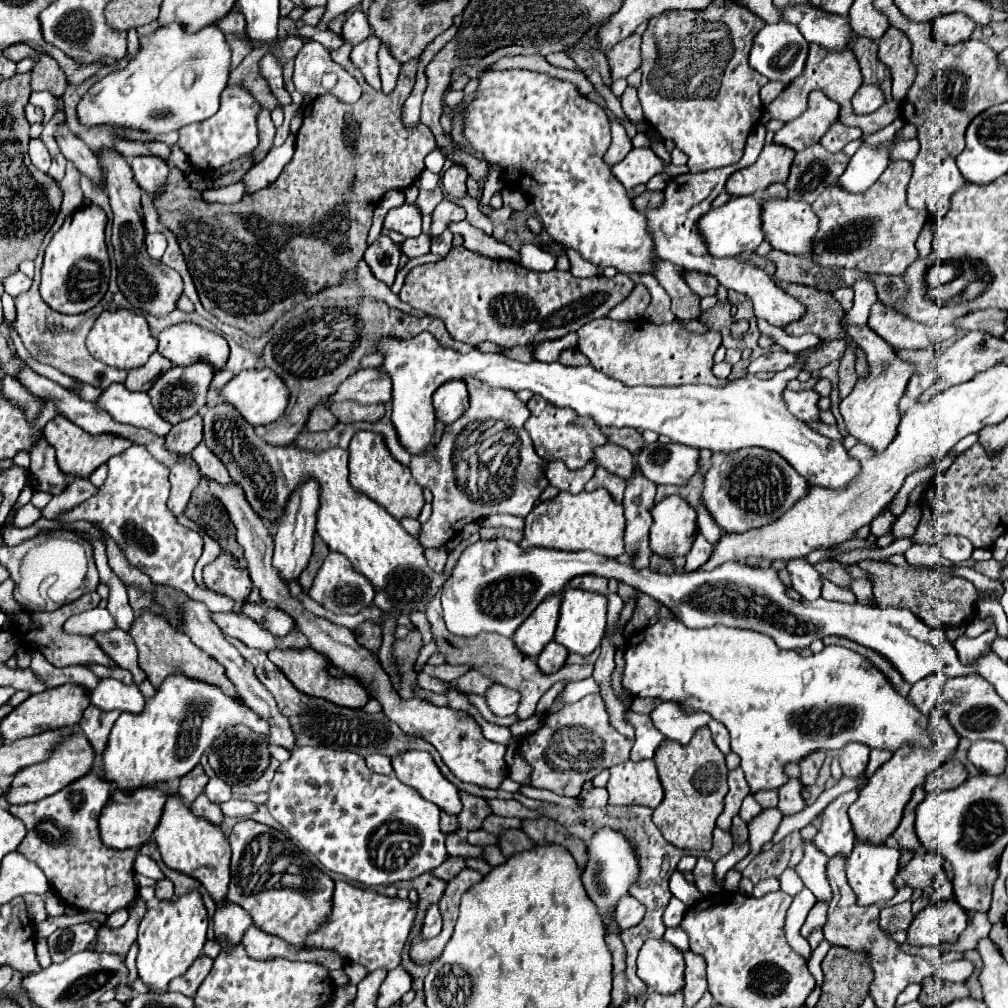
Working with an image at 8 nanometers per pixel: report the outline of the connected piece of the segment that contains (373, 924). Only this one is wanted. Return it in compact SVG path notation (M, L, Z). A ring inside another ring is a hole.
M346 881L336 883L334 891L334 909L330 921L322 925L320 931L308 937L304 949L332 949L340 953L346 961L360 963L368 971L374 969L394 969L400 965L400 953L408 939L410 927L416 917L416 905L408 899L402 901L398 897L386 897L376 891L358 889L348 885Z

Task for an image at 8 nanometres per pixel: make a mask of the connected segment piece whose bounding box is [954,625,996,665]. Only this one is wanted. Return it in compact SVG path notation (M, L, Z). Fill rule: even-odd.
M992 625L990 627L990 631L986 631L984 635L980 635L980 637L976 637L976 639L970 639L970 637L966 637L966 635L962 635L962 637L958 637L956 641L954 641L954 649L958 651L958 655L960 655L960 661L964 665L969 665L984 655L984 653L988 653L991 651L991 643L996 639L996 627Z

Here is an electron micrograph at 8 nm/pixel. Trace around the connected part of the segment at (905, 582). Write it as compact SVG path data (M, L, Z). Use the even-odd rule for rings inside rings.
M872 559L860 561L858 567L870 575L872 593L878 607L884 607L884 603L890 607L906 607L914 615L918 615L924 623L928 623L932 629L942 629L942 631L952 625L968 625L974 621L980 593L964 577L952 575L944 569L920 571L920 569L896 567L896 565L890 565L884 561L872 561Z

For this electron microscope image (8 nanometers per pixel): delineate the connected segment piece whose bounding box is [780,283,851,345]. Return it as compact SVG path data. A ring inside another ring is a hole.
M780 283L780 287L790 293L794 299L806 305L808 313L786 327L788 335L804 335L806 331L816 333L824 341L832 339L844 339L850 345L851 341L846 335L840 335L840 315L844 315L842 307L838 301L824 291L818 291L808 285L790 285L790 283Z

